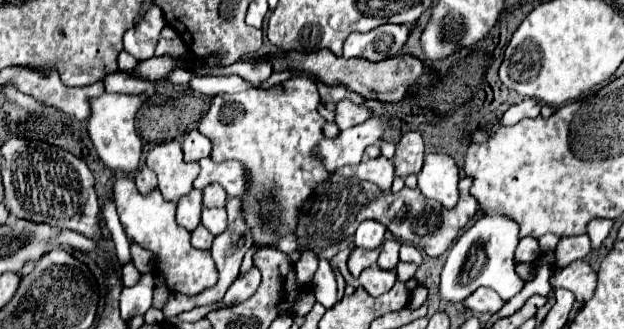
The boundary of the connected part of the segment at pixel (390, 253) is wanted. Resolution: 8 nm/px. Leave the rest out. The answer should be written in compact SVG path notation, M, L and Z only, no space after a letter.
M395 239L383 243L381 253L379 253L379 259L377 259L379 269L395 269L395 265L399 263L399 257L397 257L397 249L399 247L401 247L401 243L395 241Z

